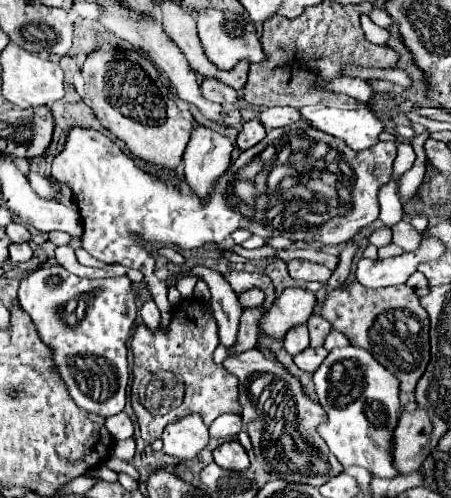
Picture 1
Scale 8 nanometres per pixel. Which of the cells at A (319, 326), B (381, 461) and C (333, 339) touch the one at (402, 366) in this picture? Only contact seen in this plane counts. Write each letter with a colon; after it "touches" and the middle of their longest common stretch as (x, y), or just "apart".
A: touches (326, 319)
B: touches (379, 363)
C: touches (342, 334)

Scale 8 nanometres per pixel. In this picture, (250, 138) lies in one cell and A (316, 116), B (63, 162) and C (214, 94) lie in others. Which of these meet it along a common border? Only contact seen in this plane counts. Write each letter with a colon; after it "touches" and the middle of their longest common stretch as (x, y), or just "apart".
A: apart
B: touches (257, 142)
C: apart

